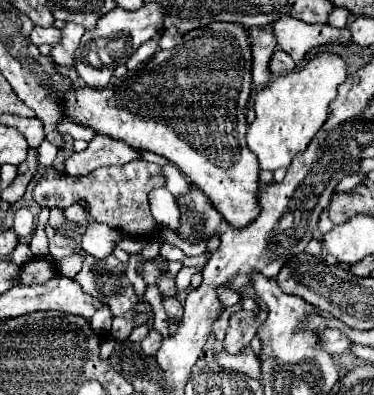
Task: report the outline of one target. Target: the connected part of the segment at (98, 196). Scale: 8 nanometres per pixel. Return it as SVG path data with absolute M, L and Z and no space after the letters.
M132 161L121 166L100 167L92 173L77 177L58 173L50 169L34 187L34 201L42 207L68 207L76 199L86 199L90 211L96 221L106 223L112 229L118 229L130 237L146 237L152 227L156 227L150 207L148 207L148 193L154 187L164 187L164 177L160 173L160 165L146 163L146 161Z

